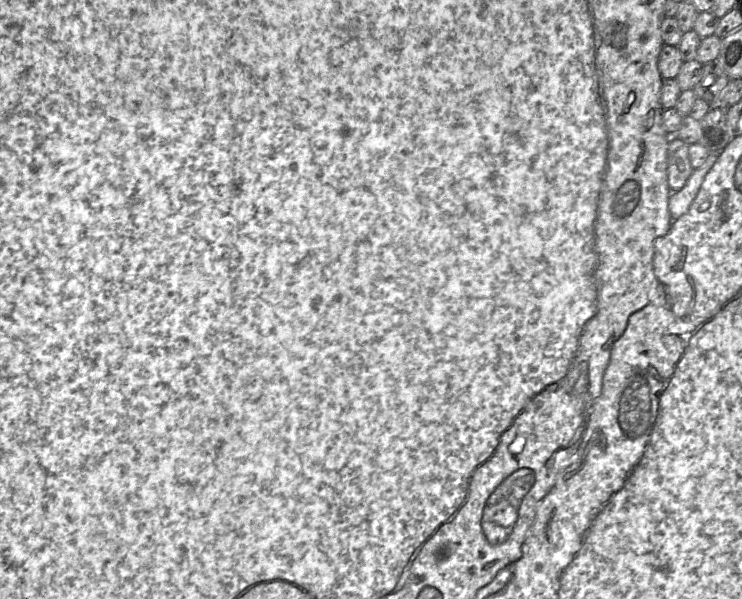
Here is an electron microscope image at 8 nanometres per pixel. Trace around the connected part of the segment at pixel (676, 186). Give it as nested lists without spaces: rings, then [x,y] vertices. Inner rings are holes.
[[[670,137],[668,145],[668,184],[673,191],[679,191],[693,172],[689,160],[689,145],[678,137]]]

